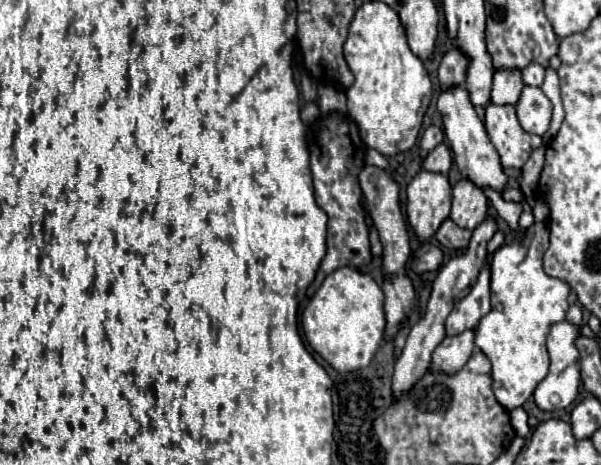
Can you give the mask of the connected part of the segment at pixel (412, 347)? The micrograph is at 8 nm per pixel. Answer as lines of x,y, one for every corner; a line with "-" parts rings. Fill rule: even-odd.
485,219
485,221
473,231
473,237
471,237
471,243
469,243
467,251
465,251
463,255
455,257
455,265
445,263
445,265
439,269
439,273
437,273
437,277
435,277
435,281
433,281
433,291
431,291
431,299
429,299
429,303
427,303
425,315
421,317
421,321
417,321
417,323
411,327
411,333
409,333
407,343
405,343
405,347
403,347
403,353
401,353
401,357
397,359
397,363
395,363
395,373
393,373
393,393
395,393
395,397
399,397
401,393
409,391
409,389
429,371
431,353
435,351
435,347
437,347
437,345
443,341
443,337
445,337
445,327
443,327
443,323
445,323
447,315
451,313
453,305
455,305
459,299
463,299
463,297
469,293
471,285
475,283
475,277
477,277
479,271
481,271
483,259
487,257
487,249
485,249
485,247
487,247
487,243
491,241
491,237
495,235
495,231
497,231
495,221
493,221
493,219

